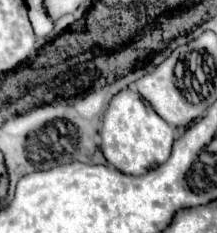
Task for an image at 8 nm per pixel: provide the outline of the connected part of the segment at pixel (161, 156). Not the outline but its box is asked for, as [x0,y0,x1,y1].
[100,89,174,175]

